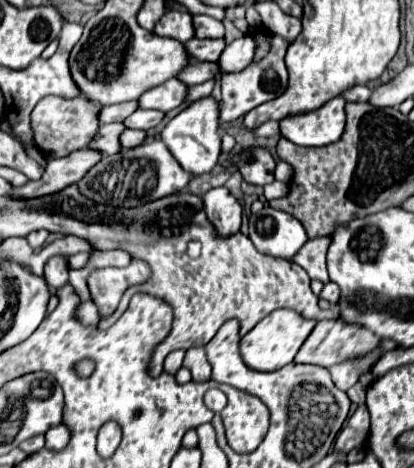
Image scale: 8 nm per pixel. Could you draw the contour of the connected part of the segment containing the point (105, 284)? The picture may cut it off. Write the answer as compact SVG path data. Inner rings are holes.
M131 260L127 268L95 270L89 276L89 290L93 294L93 302L99 308L99 314L109 316L117 308L123 292L131 284L139 284L149 276L151 276L151 270L143 260Z

